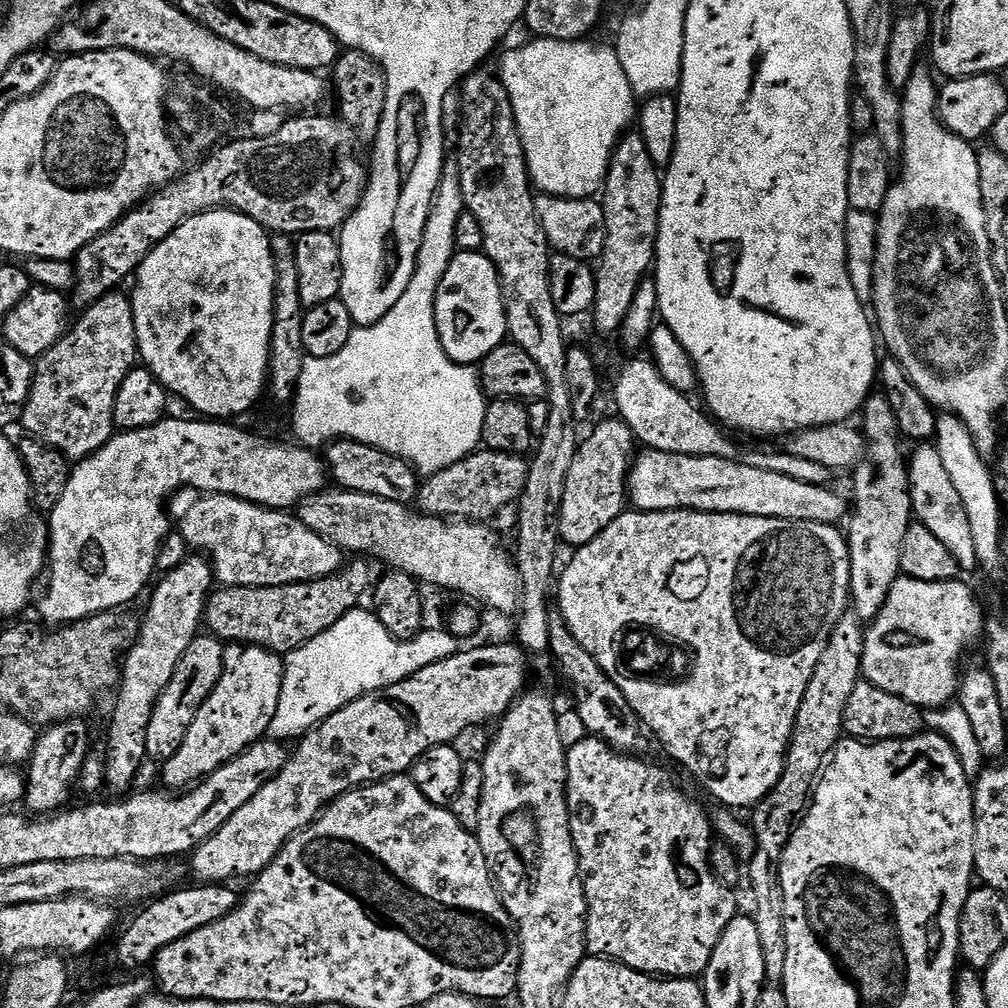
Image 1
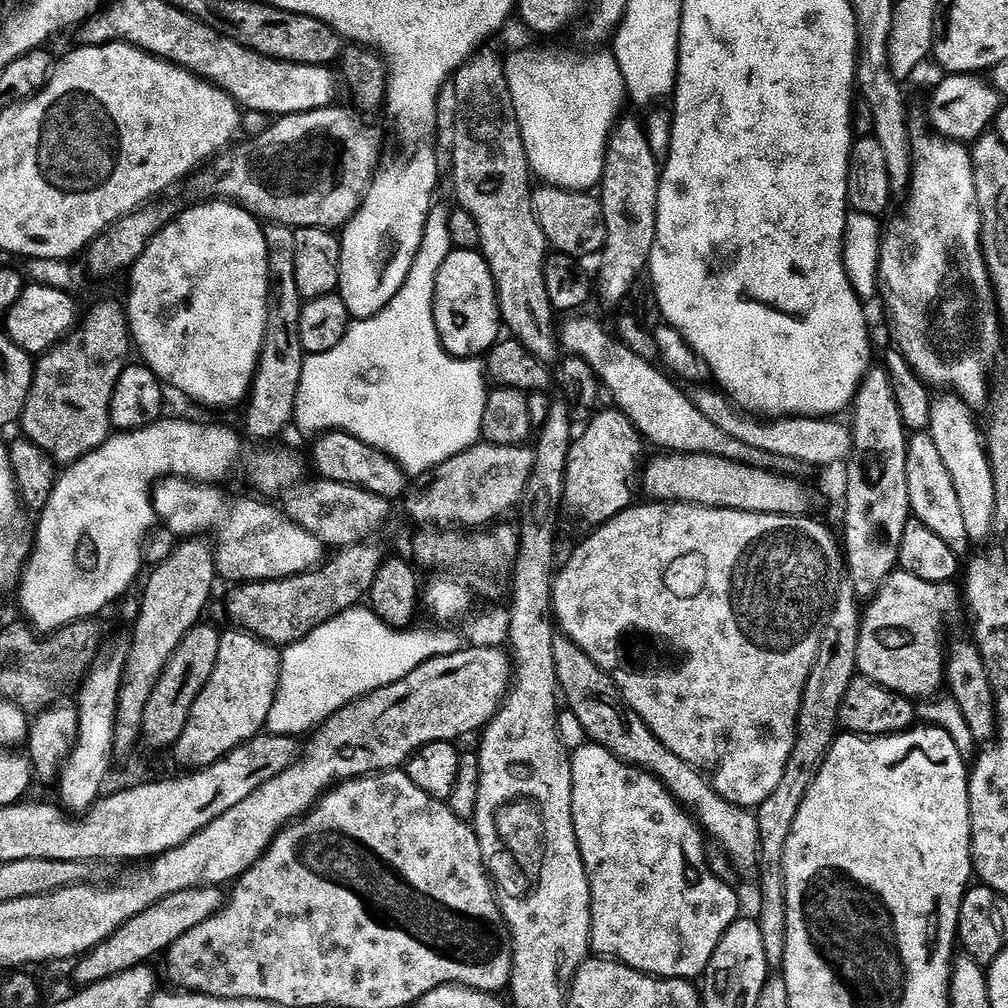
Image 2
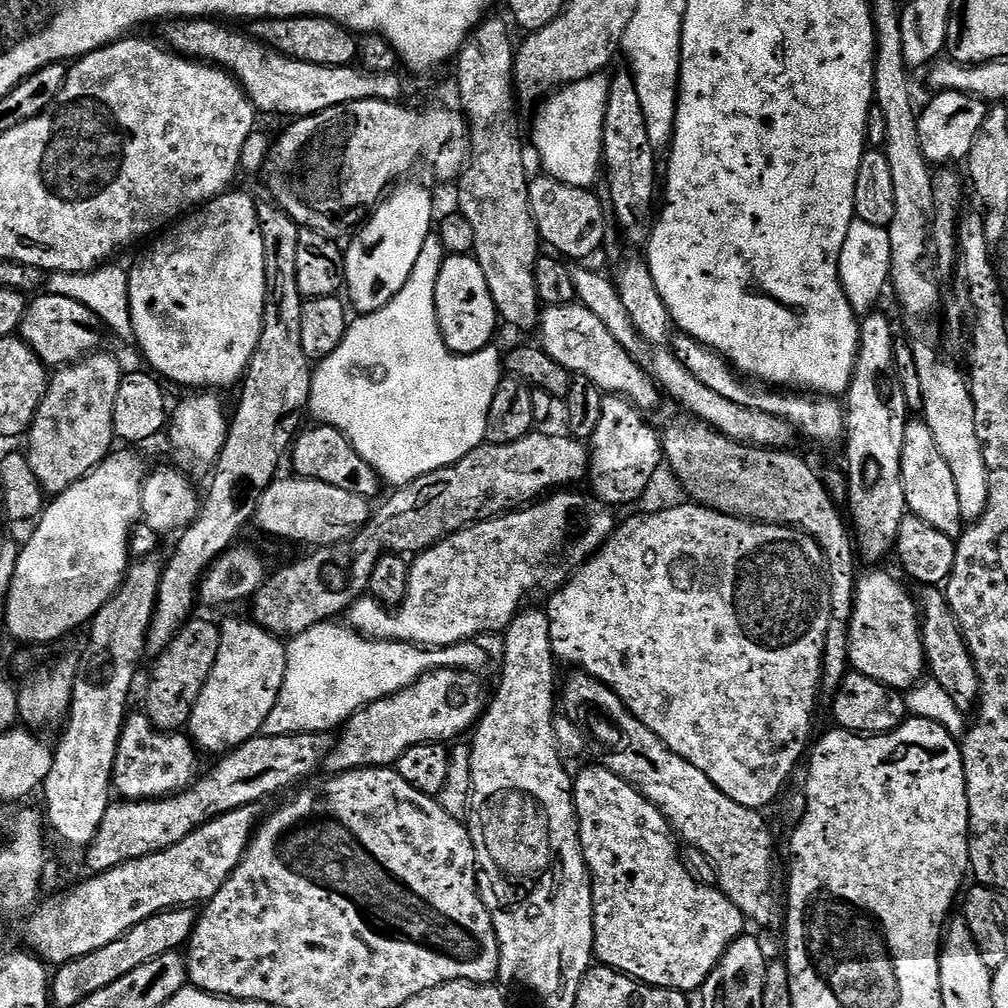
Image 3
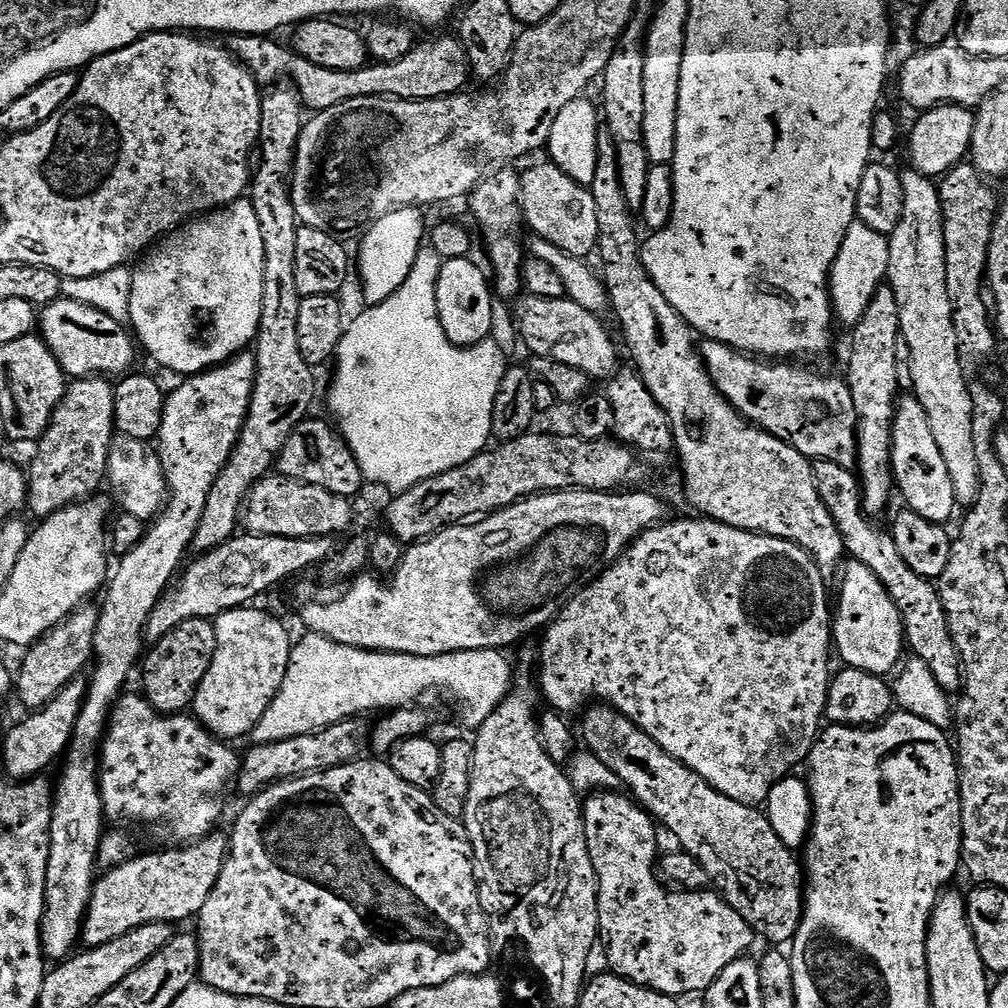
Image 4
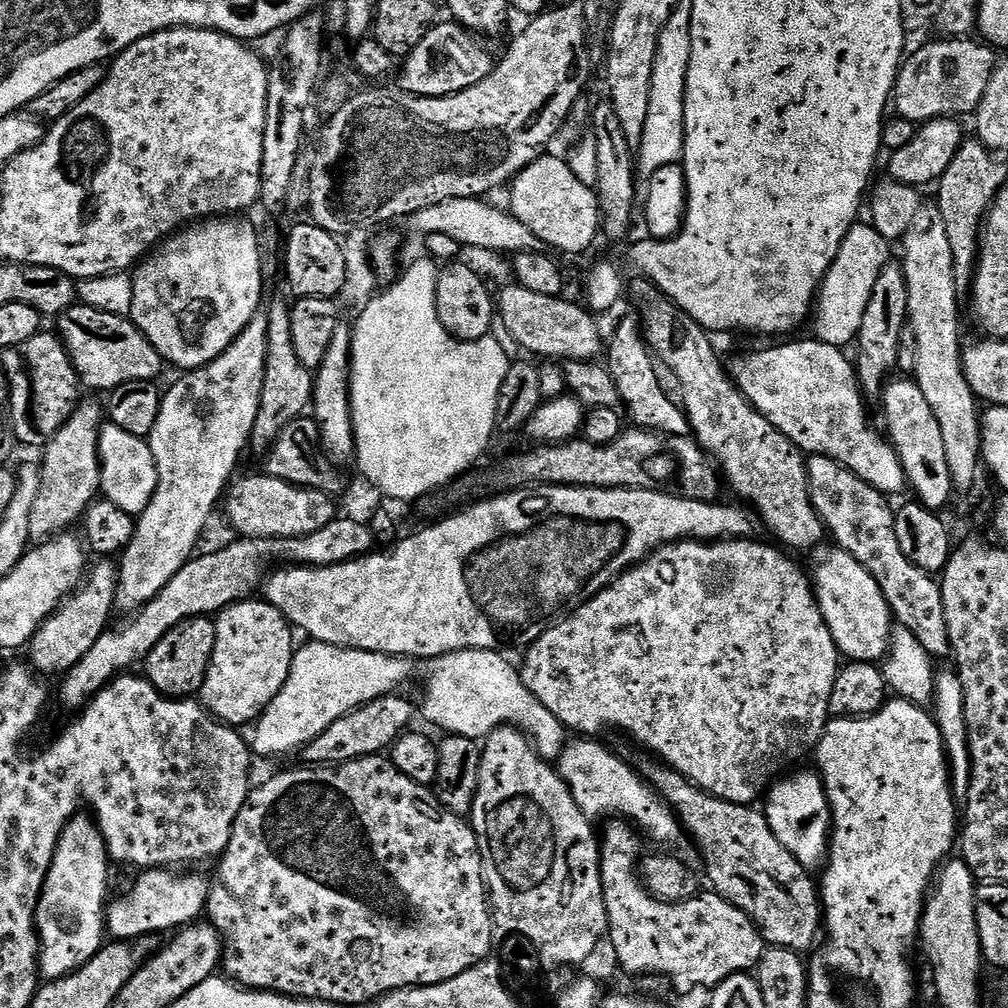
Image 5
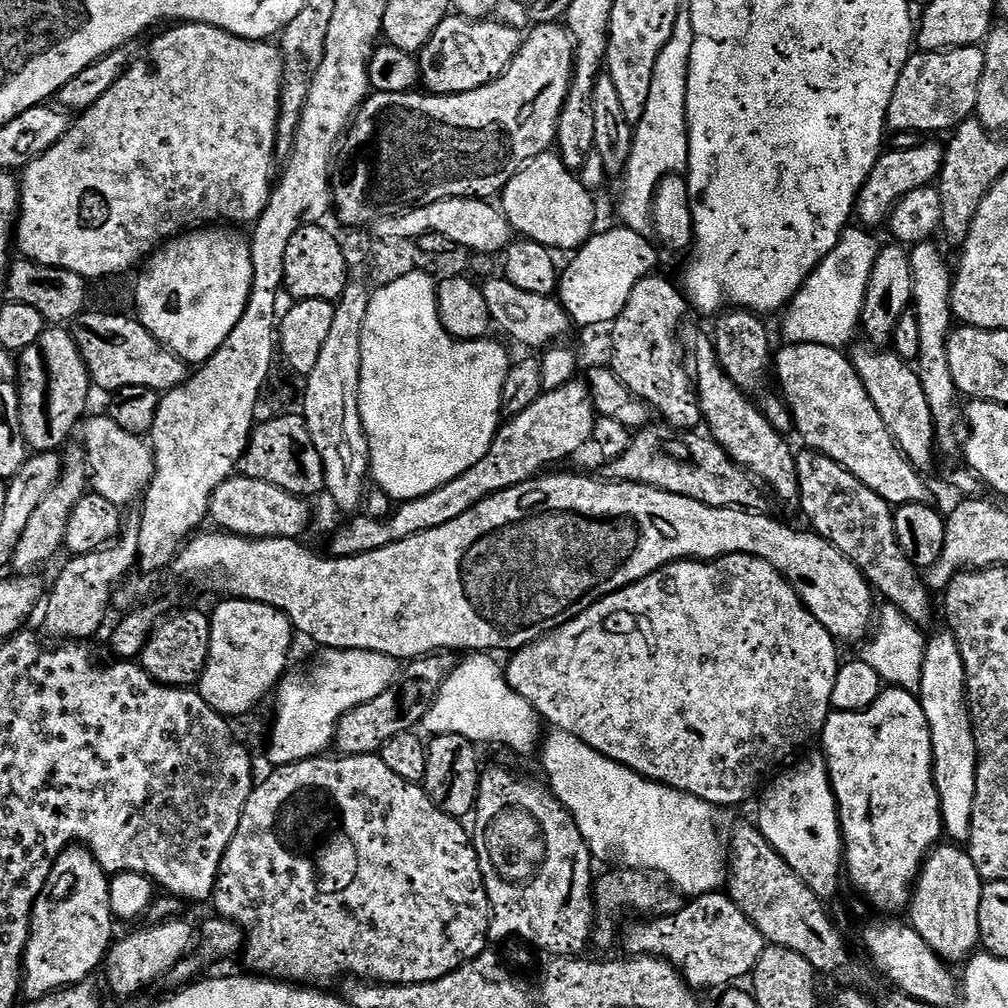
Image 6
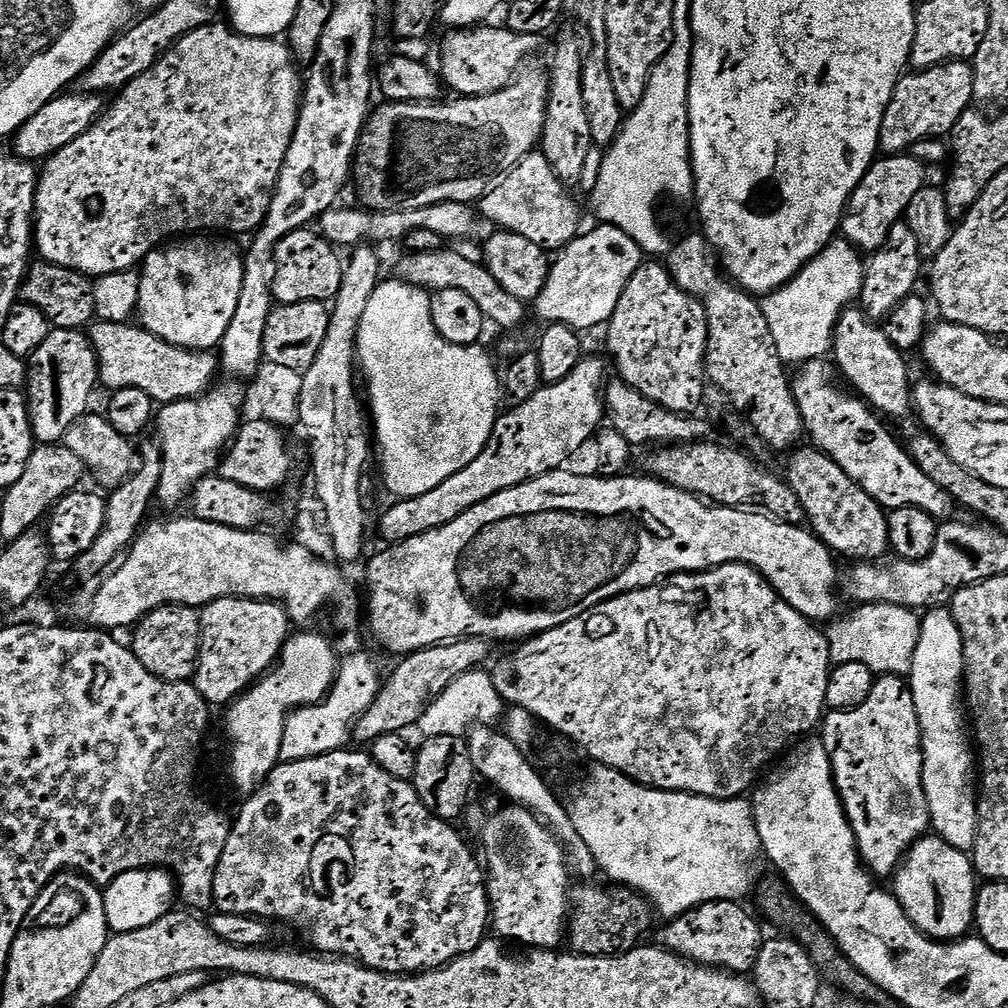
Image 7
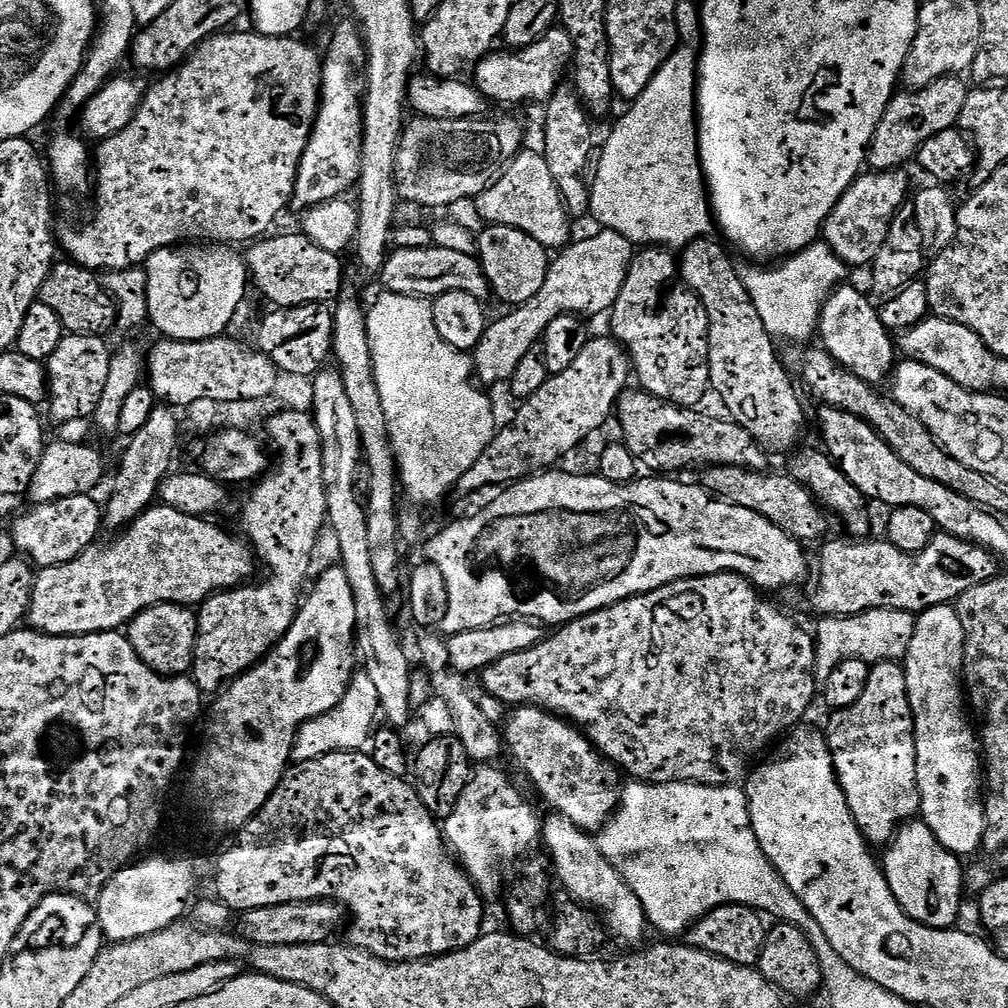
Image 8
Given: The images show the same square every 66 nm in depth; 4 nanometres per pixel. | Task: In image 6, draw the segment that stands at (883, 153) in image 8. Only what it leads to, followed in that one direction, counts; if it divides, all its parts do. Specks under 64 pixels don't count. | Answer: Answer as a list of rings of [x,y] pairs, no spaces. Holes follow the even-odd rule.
[[[983,47],[950,48],[946,52],[921,52],[908,57],[906,66],[898,78],[898,86],[894,86],[894,94],[888,107],[887,127],[893,133],[898,132],[944,132],[955,129],[957,124],[963,124],[976,111],[978,102],[978,82],[982,82],[984,73]]]

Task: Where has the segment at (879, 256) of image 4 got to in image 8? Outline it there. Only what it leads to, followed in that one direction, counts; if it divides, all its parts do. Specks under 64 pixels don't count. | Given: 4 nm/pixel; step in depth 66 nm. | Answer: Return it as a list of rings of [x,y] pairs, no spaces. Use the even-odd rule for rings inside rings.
[[[817,242],[776,267],[748,262],[739,269],[739,274],[769,334],[780,342],[789,340],[792,344],[807,345],[807,340],[817,335],[825,302],[847,281],[844,279],[850,272],[849,265],[843,264],[827,243]]]

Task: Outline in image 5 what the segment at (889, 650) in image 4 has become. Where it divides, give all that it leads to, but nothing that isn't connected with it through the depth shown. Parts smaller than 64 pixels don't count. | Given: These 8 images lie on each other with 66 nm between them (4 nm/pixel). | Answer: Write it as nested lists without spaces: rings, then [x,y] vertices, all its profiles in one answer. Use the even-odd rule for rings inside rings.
[[[835,546],[824,547],[817,547],[811,553],[813,569],[811,568],[810,579],[816,594],[816,605],[822,610],[822,618],[834,638],[837,653],[841,657],[848,656],[844,658],[852,662],[883,661],[888,655],[894,621],[892,611],[888,609],[888,603],[878,582],[874,582],[874,578],[870,578],[868,571],[858,562],[854,562],[850,554]]]

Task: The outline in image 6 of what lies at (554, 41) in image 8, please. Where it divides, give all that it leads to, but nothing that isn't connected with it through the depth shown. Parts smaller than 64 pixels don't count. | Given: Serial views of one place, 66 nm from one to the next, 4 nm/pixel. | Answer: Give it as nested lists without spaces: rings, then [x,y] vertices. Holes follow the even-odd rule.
[[[449,14],[434,30],[430,42],[418,53],[420,78],[429,93],[450,96],[453,92],[469,92],[486,86],[503,76],[512,58],[524,44],[524,36],[508,24],[495,24],[495,19],[468,20]]]

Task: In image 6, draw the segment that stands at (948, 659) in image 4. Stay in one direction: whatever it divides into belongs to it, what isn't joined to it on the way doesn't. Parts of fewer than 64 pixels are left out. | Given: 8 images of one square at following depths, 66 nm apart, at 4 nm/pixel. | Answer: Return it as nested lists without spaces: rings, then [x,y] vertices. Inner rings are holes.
[[[803,449],[796,455],[796,473],[799,478],[798,507],[809,520],[811,531],[830,542],[868,579],[877,593],[885,597],[902,614],[921,630],[927,629],[932,620],[932,599],[921,569],[915,568],[896,544],[894,508],[878,494],[858,481],[854,474],[834,462],[829,456],[812,449]]]

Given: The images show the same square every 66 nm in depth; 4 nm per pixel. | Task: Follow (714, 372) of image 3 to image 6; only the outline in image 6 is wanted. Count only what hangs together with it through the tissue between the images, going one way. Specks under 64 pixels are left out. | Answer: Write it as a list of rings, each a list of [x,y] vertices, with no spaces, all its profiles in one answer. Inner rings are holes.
[[[785,343],[783,347],[784,349],[780,353],[777,351],[774,356],[774,380],[780,383],[778,392],[788,405],[795,435],[800,435],[809,449],[840,463],[850,474],[854,474],[858,481],[882,497],[887,504],[899,506],[929,503],[928,484],[924,481],[927,479],[917,472],[897,446],[890,430],[886,430],[886,422],[882,422],[882,414],[878,414],[851,359],[841,349],[821,344]]]

